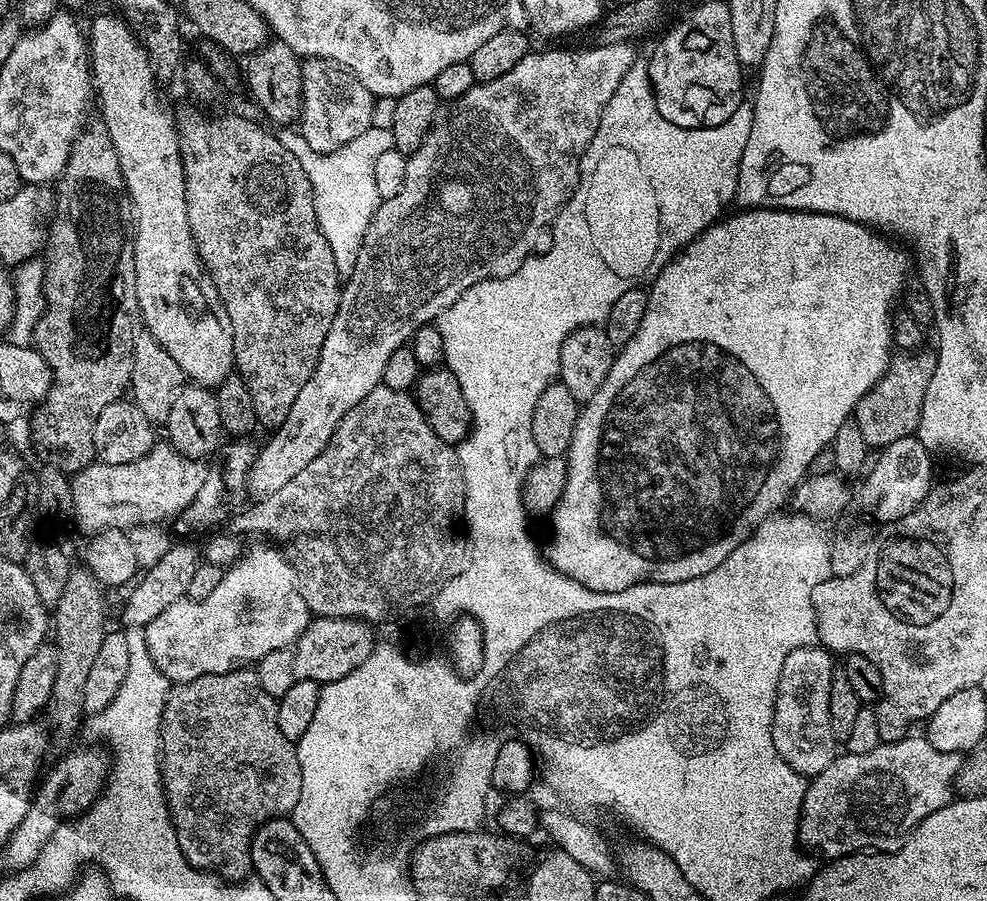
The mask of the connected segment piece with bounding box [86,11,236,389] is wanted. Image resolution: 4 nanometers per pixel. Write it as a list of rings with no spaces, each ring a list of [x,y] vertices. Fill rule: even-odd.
[[[115,11],[104,12],[101,16],[96,16],[92,20],[92,25],[87,25],[86,28],[86,43],[90,53],[90,67],[92,69],[92,83],[94,85],[95,95],[100,100],[100,110],[104,114],[103,127],[106,129],[108,136],[112,140],[118,160],[122,166],[122,174],[124,175],[124,192],[132,199],[132,216],[136,219],[136,232],[131,233],[130,239],[132,242],[132,253],[134,254],[134,276],[136,278],[136,293],[138,294],[138,313],[139,319],[146,327],[147,335],[163,346],[166,354],[170,354],[170,358],[174,358],[174,362],[178,362],[178,366],[183,370],[185,377],[193,385],[201,388],[215,389],[225,379],[233,375],[236,355],[234,354],[234,330],[230,326],[230,314],[226,314],[226,306],[221,302],[219,296],[212,293],[212,281],[208,278],[208,273],[204,270],[204,263],[200,261],[200,255],[196,249],[196,243],[192,237],[190,230],[190,218],[186,214],[186,190],[184,189],[184,163],[180,157],[180,134],[178,131],[178,116],[174,111],[168,109],[166,101],[160,97],[160,92],[156,89],[158,77],[156,69],[152,63],[151,55],[146,51],[144,45],[140,43],[136,33],[132,30],[132,25],[124,19],[123,15],[117,14]]]

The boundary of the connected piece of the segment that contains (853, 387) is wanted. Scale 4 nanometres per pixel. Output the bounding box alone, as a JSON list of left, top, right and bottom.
[546,208,910,592]

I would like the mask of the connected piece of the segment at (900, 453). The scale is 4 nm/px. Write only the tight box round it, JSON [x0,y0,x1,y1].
[859,435,934,525]

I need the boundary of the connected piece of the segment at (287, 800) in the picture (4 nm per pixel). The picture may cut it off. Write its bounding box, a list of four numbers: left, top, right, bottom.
[160,666,302,882]

